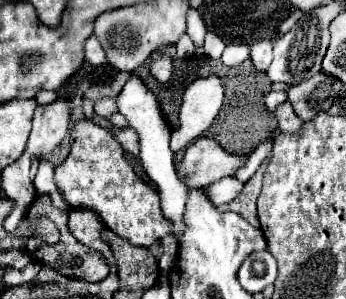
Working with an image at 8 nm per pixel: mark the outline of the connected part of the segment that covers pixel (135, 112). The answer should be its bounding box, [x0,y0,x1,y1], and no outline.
[116,74,188,242]

